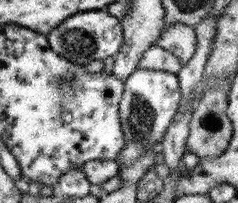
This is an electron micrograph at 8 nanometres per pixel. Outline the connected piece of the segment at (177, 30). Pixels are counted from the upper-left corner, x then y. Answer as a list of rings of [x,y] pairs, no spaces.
[[[182,22],[172,23],[163,30],[157,44],[172,52],[181,60],[180,63],[186,64],[196,50],[197,34],[195,33],[195,27]]]

